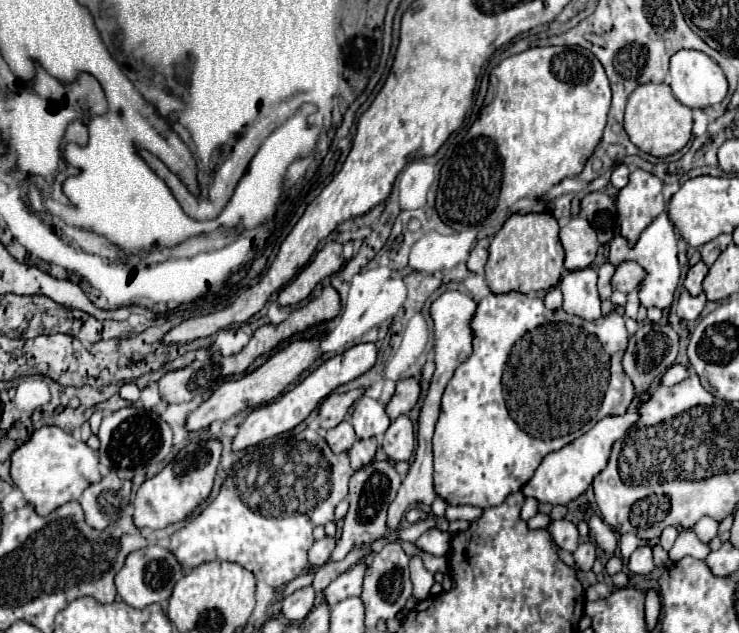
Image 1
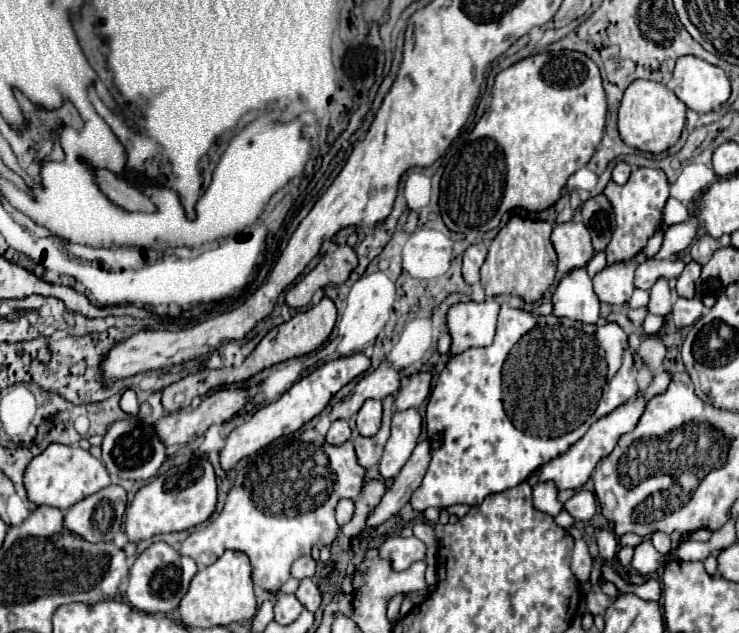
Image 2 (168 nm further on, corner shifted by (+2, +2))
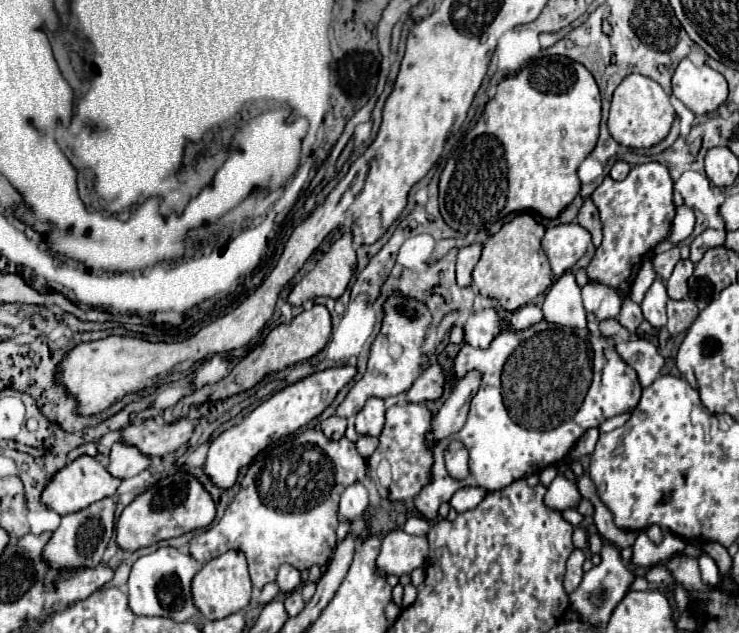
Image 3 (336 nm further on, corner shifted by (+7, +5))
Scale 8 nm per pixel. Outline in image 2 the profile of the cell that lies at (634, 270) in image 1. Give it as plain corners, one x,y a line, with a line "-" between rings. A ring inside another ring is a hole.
647,259
635,269
635,287
639,289
651,289
659,277
663,279
677,279
683,271
685,263
681,259

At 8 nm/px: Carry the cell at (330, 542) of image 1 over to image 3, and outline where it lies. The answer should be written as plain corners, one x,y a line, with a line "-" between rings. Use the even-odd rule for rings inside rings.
280,566
276,582
278,582
282,592
292,592
292,590
296,590
302,584
300,570
296,570
294,566

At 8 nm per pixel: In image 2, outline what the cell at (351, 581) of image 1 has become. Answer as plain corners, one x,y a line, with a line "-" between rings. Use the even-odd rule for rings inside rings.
305,579
305,581
299,583
299,587
297,587
297,591
295,591
295,597
297,597
299,603
301,603
305,609
309,609
311,613
315,613
317,607
321,605
321,593
319,593
319,589
315,587
315,583
313,583
311,579

